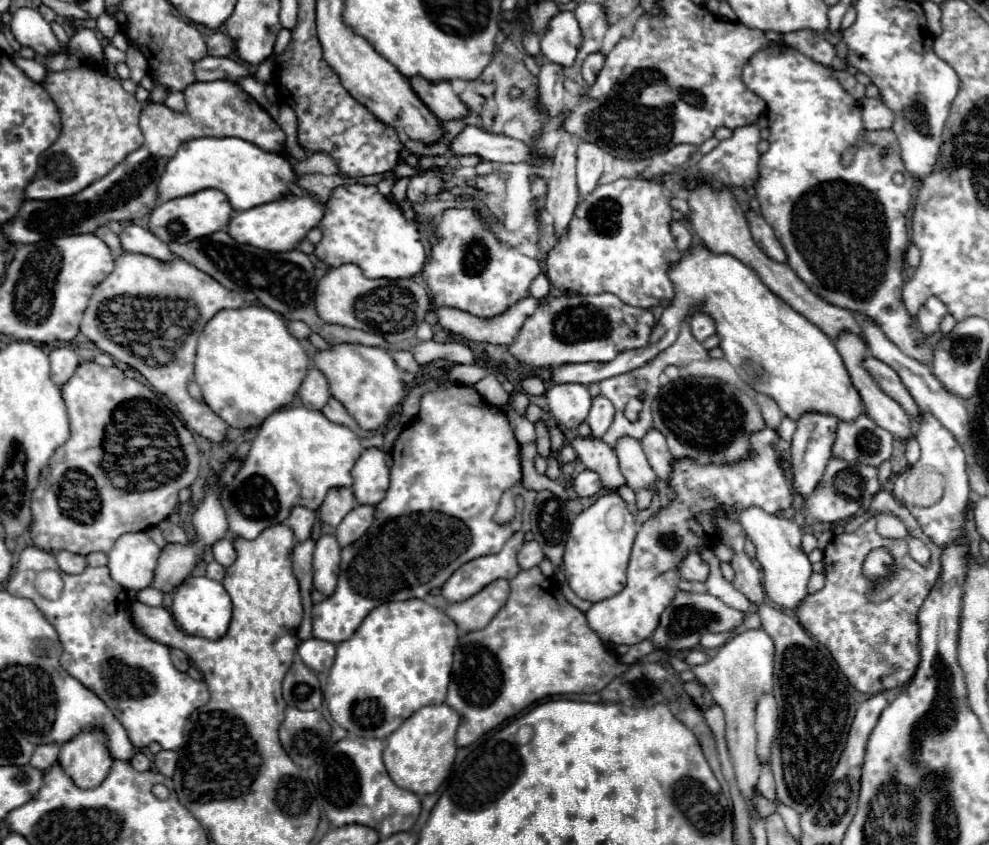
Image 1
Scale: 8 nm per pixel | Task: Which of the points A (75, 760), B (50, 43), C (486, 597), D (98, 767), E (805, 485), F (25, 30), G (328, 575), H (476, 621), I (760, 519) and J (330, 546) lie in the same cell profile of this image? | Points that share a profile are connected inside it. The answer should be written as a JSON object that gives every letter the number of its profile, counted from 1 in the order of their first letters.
{"A":1,"B":2,"C":3,"D":1,"E":4,"F":2,"G":5,"H":3,"I":6,"J":5}

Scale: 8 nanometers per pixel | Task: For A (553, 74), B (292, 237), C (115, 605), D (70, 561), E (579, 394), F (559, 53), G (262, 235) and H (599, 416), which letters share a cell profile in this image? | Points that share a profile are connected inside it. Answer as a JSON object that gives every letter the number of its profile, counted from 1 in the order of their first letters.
{"A":1,"B":2,"C":3,"D":4,"E":5,"F":6,"G":2,"H":7}

